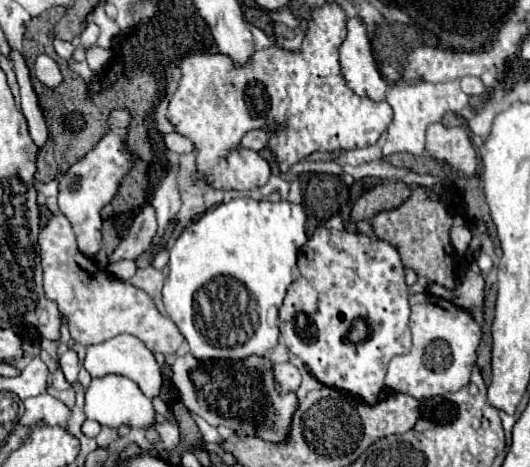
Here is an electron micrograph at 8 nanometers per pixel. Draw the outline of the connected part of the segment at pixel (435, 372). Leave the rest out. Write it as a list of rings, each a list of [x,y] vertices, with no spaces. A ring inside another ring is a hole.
[[[427,292],[411,296],[409,306],[413,348],[407,356],[397,356],[391,360],[385,376],[385,386],[395,392],[409,394],[417,400],[441,396],[445,392],[457,392],[467,386],[477,360],[481,326],[461,306]]]

